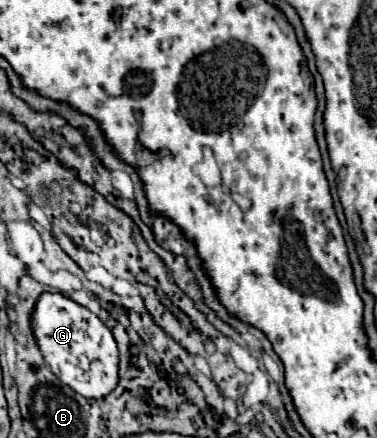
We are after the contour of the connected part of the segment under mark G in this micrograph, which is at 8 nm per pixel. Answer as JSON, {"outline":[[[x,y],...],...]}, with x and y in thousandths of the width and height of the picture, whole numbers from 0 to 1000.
{"outline":[[[114,669],[93,701],[88,756],[135,847],[231,911],[284,906],[316,874],[316,797],[289,747],[236,705],[162,669]]]}

